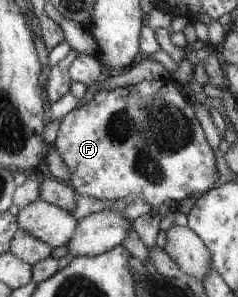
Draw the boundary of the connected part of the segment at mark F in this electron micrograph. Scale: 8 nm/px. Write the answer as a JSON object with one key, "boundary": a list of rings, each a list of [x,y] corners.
{"boundary":[[[170,77],[113,90],[97,90],[83,106],[60,120],[61,126],[53,146],[68,169],[65,183],[77,195],[91,196],[101,201],[117,201],[141,194],[152,208],[158,208],[165,200],[175,200],[176,203],[182,199],[197,201],[201,196],[199,194],[211,191],[219,178],[213,150],[205,140],[195,110]]]}

